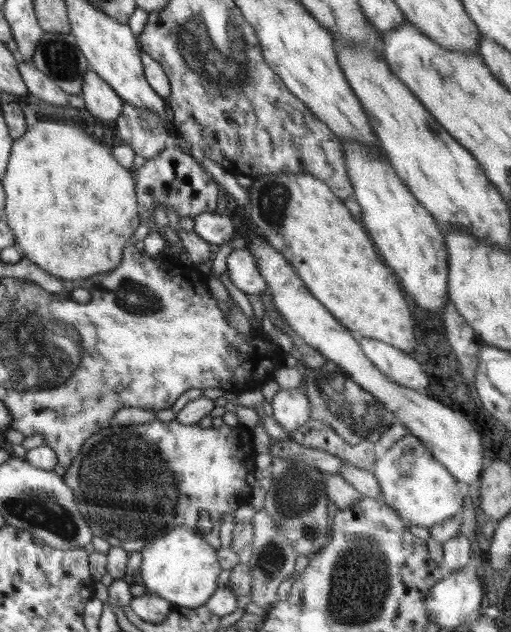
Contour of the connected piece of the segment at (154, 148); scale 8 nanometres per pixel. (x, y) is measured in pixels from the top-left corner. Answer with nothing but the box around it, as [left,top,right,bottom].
[115,102,173,159]

